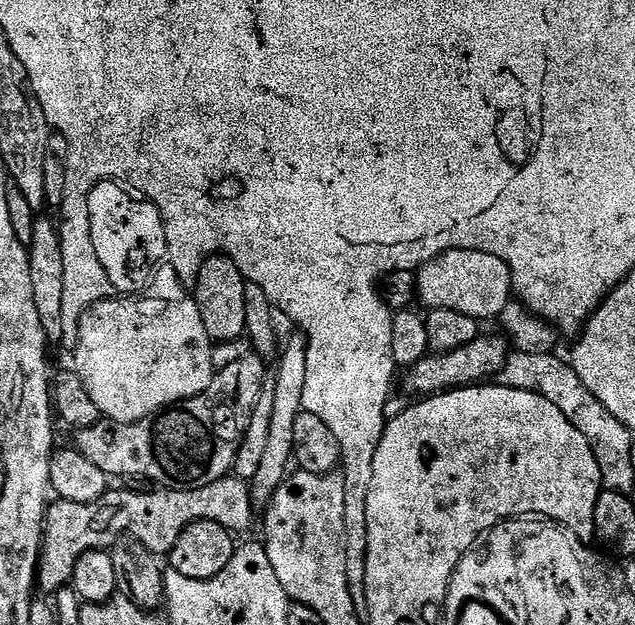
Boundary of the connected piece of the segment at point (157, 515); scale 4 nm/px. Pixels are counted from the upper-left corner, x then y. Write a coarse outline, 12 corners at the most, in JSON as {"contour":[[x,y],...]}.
{"contour":[[245,481],[49,503],[39,591],[125,534],[171,553],[199,520],[252,524]]}

